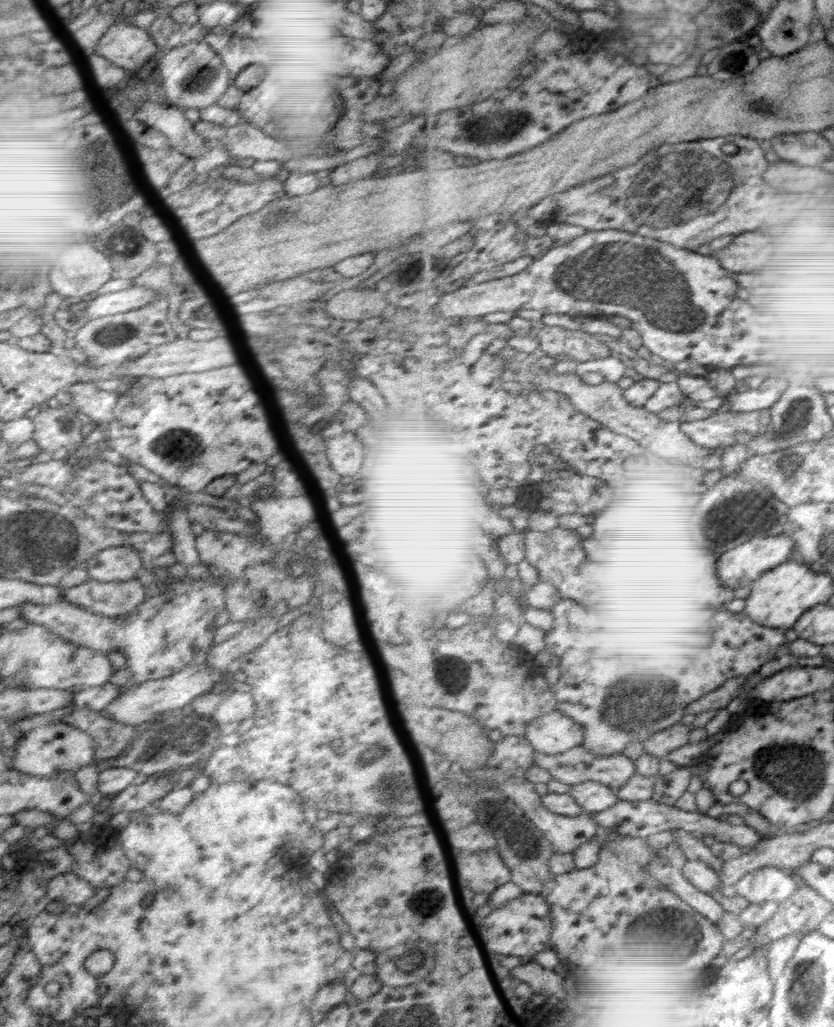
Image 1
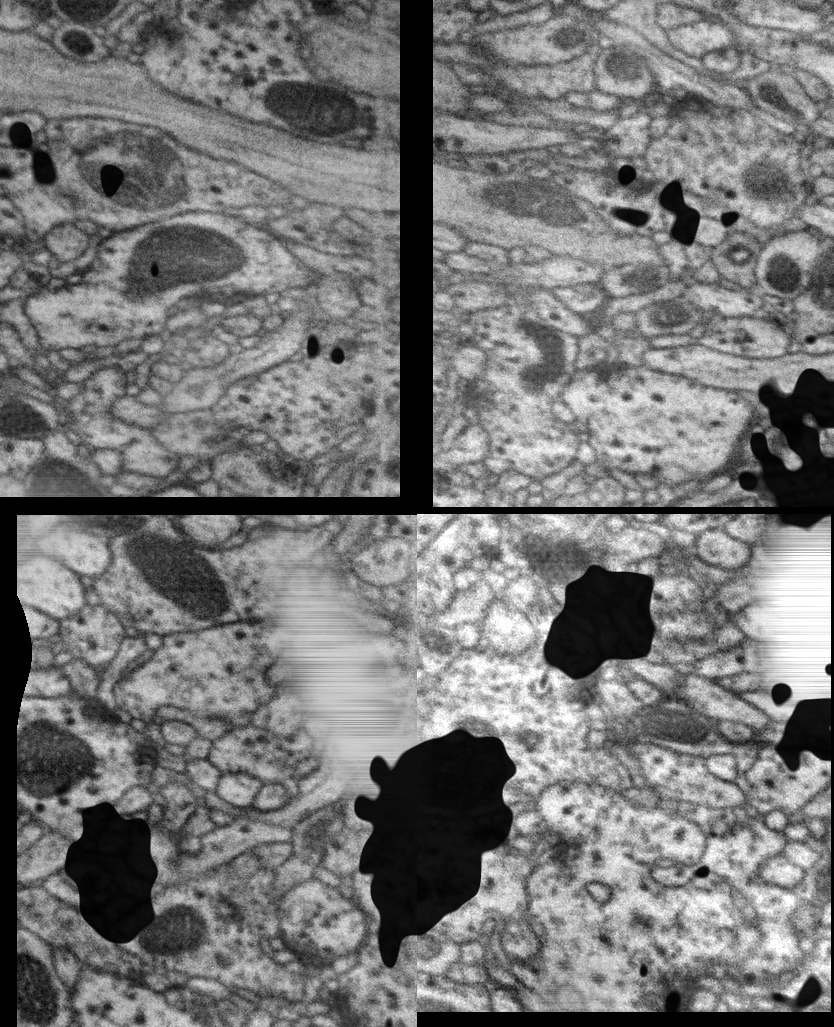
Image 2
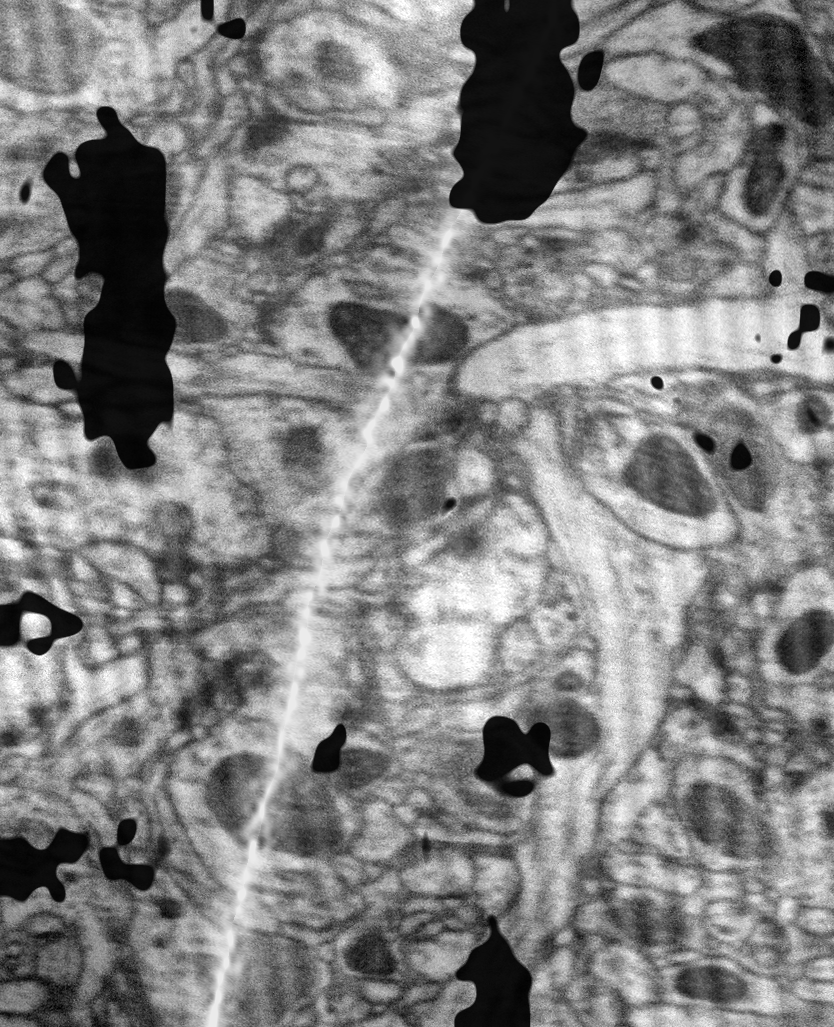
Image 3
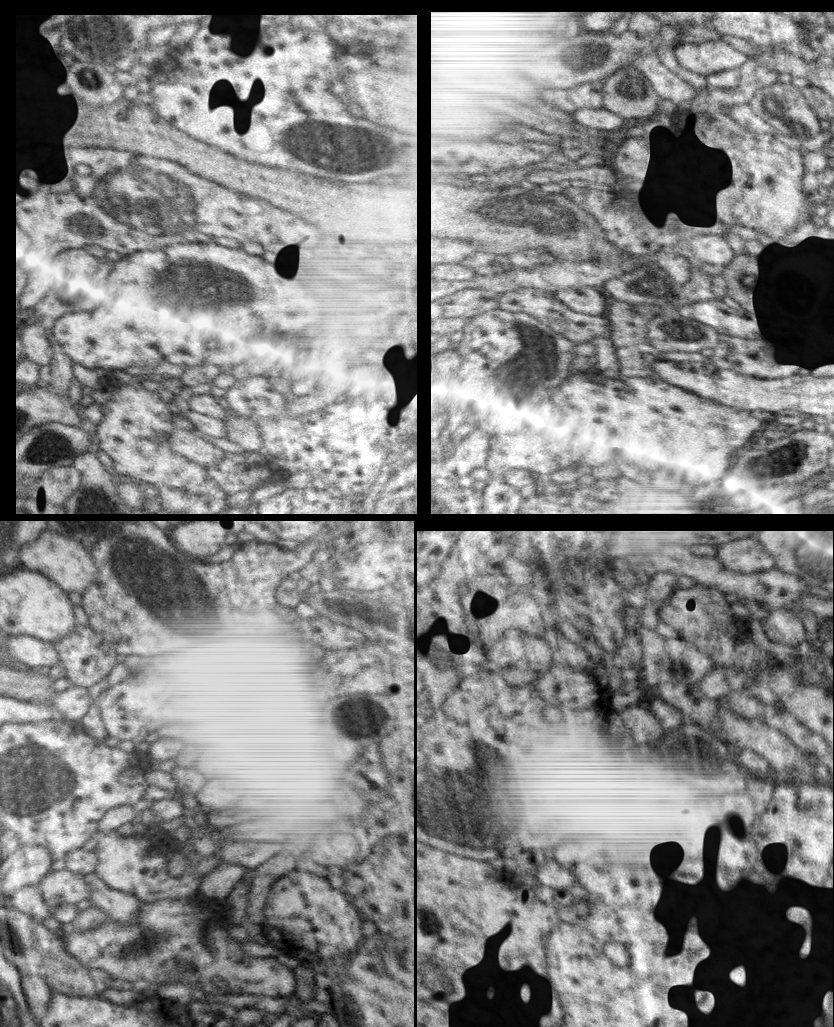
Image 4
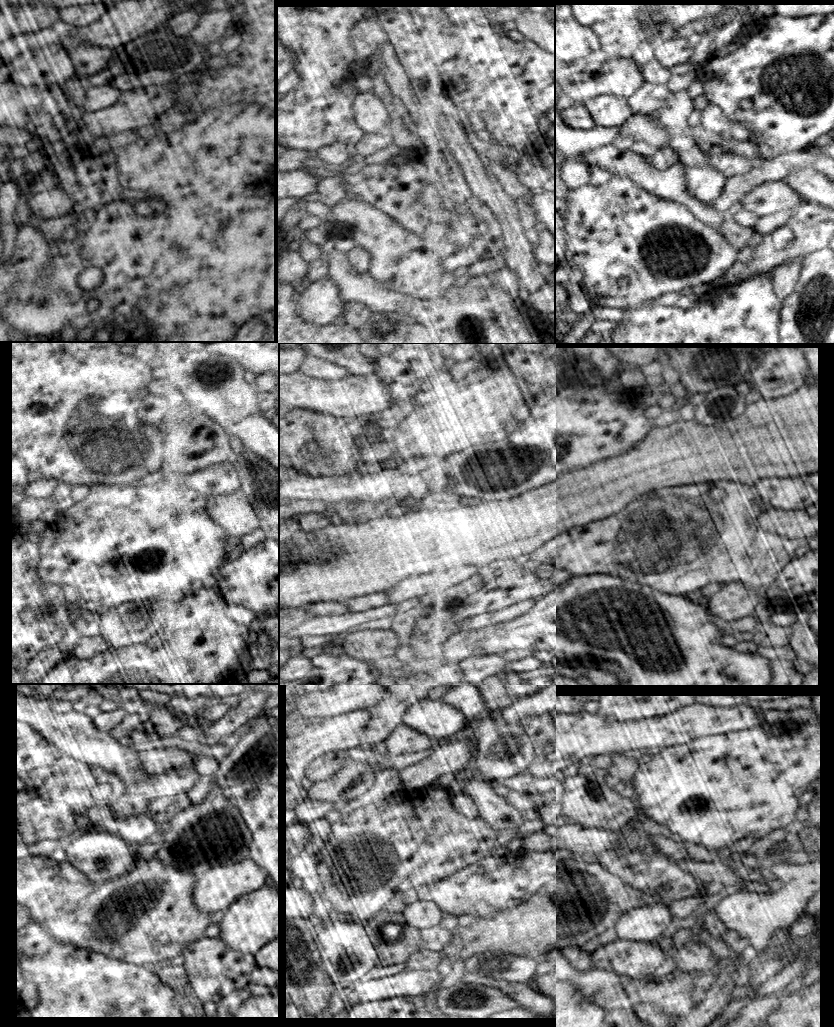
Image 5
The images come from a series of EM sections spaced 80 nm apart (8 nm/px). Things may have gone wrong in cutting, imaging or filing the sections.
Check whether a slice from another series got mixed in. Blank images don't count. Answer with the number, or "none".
3

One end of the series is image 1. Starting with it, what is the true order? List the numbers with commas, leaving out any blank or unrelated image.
1, 5, 2, 4

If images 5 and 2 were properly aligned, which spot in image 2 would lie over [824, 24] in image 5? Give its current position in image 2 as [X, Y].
[26, 705]

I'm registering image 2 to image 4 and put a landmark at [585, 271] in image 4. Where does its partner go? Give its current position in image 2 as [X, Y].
[583, 263]

